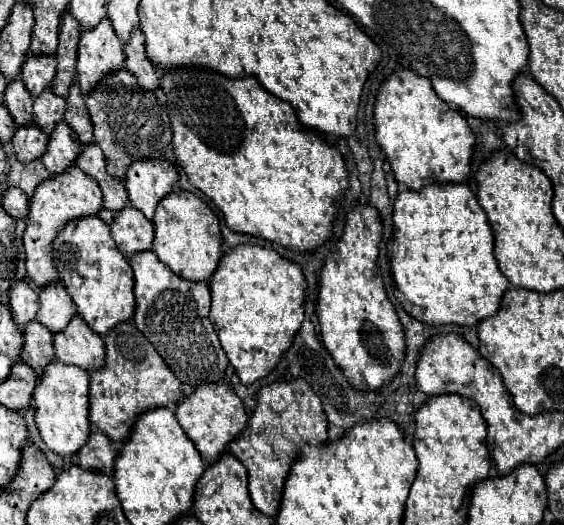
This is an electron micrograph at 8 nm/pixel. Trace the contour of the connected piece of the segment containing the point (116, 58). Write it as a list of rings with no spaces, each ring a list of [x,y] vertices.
[[[102,20],[94,30],[82,32],[76,64],[80,92],[84,96],[92,92],[102,76],[110,76],[110,72],[124,68],[124,60],[122,42],[114,36],[110,20]]]

